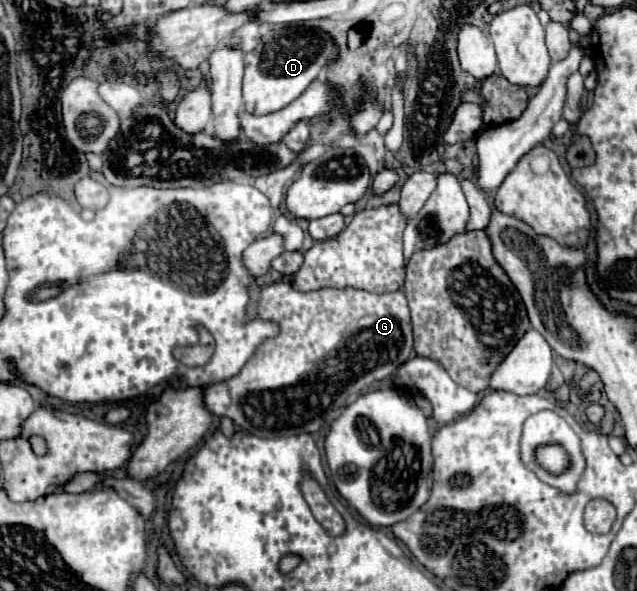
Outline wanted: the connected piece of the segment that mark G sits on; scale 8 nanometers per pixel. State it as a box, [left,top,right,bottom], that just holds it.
[208,283,412,437]

